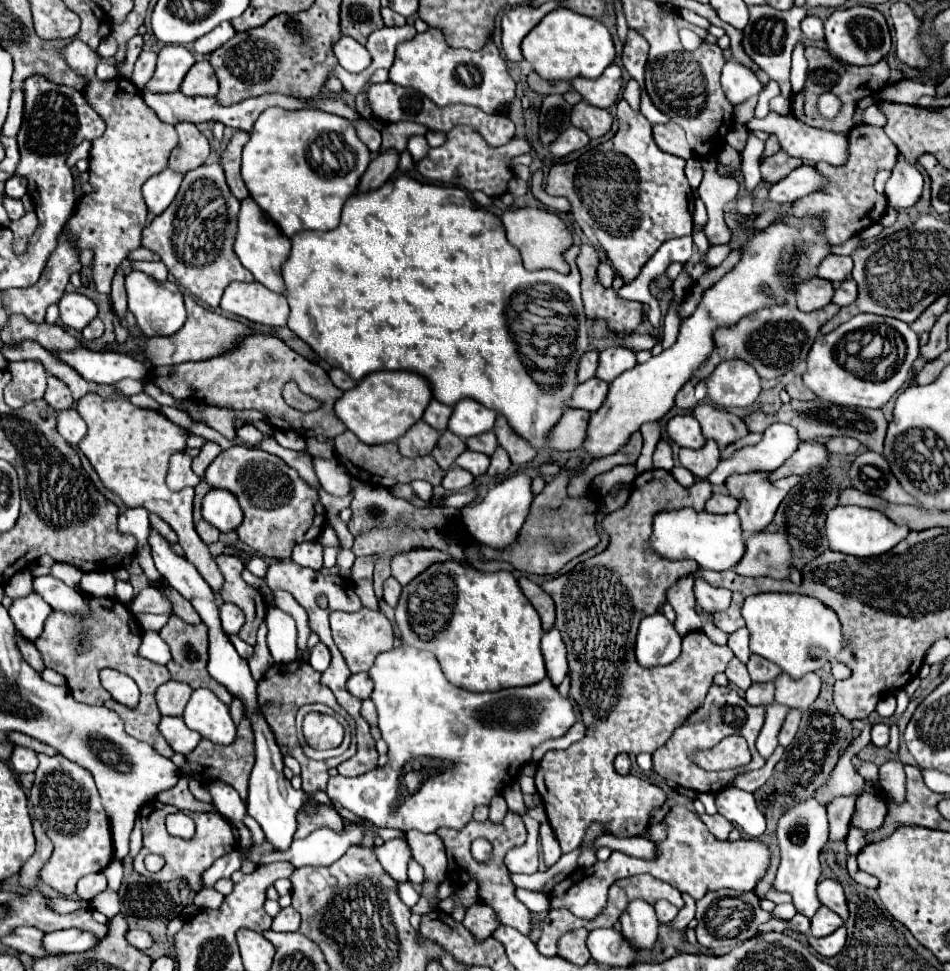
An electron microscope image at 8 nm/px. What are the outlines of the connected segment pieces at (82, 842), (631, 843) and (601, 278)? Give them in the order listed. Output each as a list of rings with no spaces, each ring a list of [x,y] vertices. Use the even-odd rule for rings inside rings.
[[[38,754],[38,762],[40,768],[36,770],[36,784],[30,788],[30,802],[36,820],[54,844],[52,858],[40,870],[40,880],[62,896],[72,896],[76,882],[82,876],[100,872],[112,860],[110,824],[94,786],[94,778],[90,778],[88,770],[74,766],[74,762],[62,758],[60,754]]]
[[[602,834],[594,840],[594,846],[590,850],[598,852],[602,846],[608,846],[612,851],[620,851],[636,858],[646,856],[646,860],[648,858],[652,860],[654,854],[658,854],[658,848],[654,846],[654,842],[646,838],[614,838],[612,834]]]
[[[600,262],[598,264],[598,270],[596,270],[596,278],[598,278],[598,282],[604,286],[604,288],[610,288],[612,286],[612,278],[614,278],[614,268],[610,266],[610,264],[606,264],[606,262]]]

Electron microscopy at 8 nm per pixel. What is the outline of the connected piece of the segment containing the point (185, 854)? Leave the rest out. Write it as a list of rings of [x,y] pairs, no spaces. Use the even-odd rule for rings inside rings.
[[[152,802],[148,806],[142,808],[140,812],[140,820],[142,820],[142,832],[144,832],[144,846],[142,850],[138,852],[138,856],[134,858],[134,870],[146,878],[152,878],[152,880],[158,880],[158,882],[170,882],[170,880],[176,880],[176,878],[188,878],[188,884],[194,892],[198,892],[202,888],[202,882],[200,882],[200,874],[210,868],[218,858],[222,858],[224,854],[232,852],[236,848],[236,840],[234,840],[234,832],[232,832],[232,826],[230,822],[220,816],[218,812],[190,812],[183,811],[190,816],[196,824],[196,834],[194,838],[190,840],[184,840],[184,838],[174,838],[166,832],[166,816],[170,814],[170,806],[162,806],[160,802]],[[148,854],[158,854],[164,858],[164,868],[160,872],[146,872],[146,868],[142,866],[142,860],[144,856]]]

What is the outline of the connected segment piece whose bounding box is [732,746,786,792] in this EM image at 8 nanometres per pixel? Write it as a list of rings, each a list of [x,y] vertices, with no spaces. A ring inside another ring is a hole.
[[[778,746],[778,748],[774,750],[774,754],[766,760],[766,766],[764,766],[764,768],[756,770],[756,772],[746,772],[746,774],[738,776],[732,786],[738,786],[738,788],[742,788],[742,790],[746,790],[746,792],[756,792],[756,790],[770,778],[772,770],[774,770],[774,766],[778,764],[778,760],[782,758],[784,750],[786,750],[784,746]]]

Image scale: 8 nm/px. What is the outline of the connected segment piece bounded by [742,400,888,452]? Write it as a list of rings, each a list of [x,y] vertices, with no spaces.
[[[792,400],[790,404],[784,404],[782,410],[778,410],[776,414],[764,414],[764,412],[758,410],[758,412],[750,412],[742,420],[748,426],[748,430],[752,430],[752,432],[762,432],[774,422],[786,422],[786,424],[792,424],[798,430],[802,440],[852,436],[852,438],[860,440],[860,444],[864,444],[872,452],[882,452],[886,426],[888,426],[880,408],[854,408],[854,406],[846,408],[846,406],[834,406],[834,404],[822,402],[822,400],[810,400],[810,402]]]

